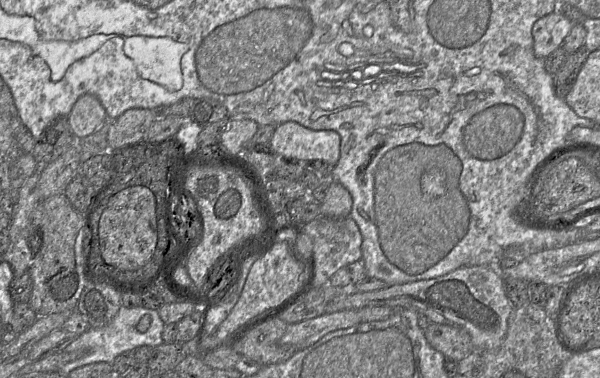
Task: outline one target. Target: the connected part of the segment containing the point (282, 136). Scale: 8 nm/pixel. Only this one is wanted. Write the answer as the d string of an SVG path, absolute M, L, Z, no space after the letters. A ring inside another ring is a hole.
M287 121L276 125L269 148L288 160L312 162L321 159L334 166L340 157L340 136L333 130L313 130Z

